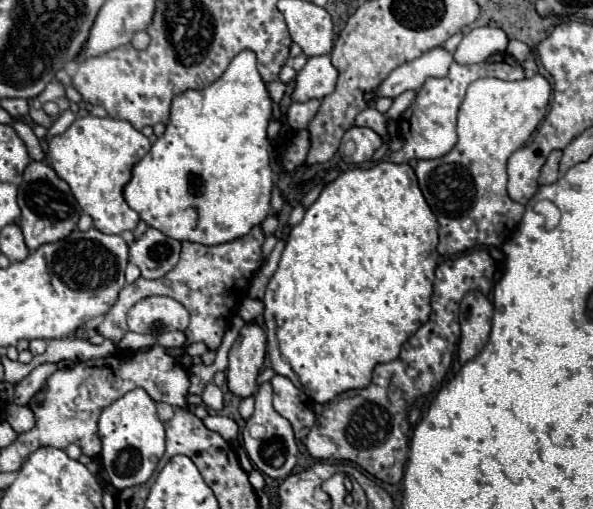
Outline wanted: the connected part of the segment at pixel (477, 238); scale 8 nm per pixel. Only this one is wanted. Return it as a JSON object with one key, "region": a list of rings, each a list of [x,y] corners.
{"region":[[[541,74],[517,82],[505,82],[499,78],[479,78],[473,84],[469,84],[457,116],[459,140],[455,148],[437,160],[419,160],[415,166],[419,188],[439,222],[439,246],[437,246],[439,255],[453,256],[475,246],[499,246],[503,244],[503,238],[507,240],[513,234],[513,230],[523,218],[525,206],[509,198],[505,188],[507,186],[505,166],[509,156],[529,140],[531,132],[536,130],[546,116],[549,96],[551,96],[551,86]]]}

